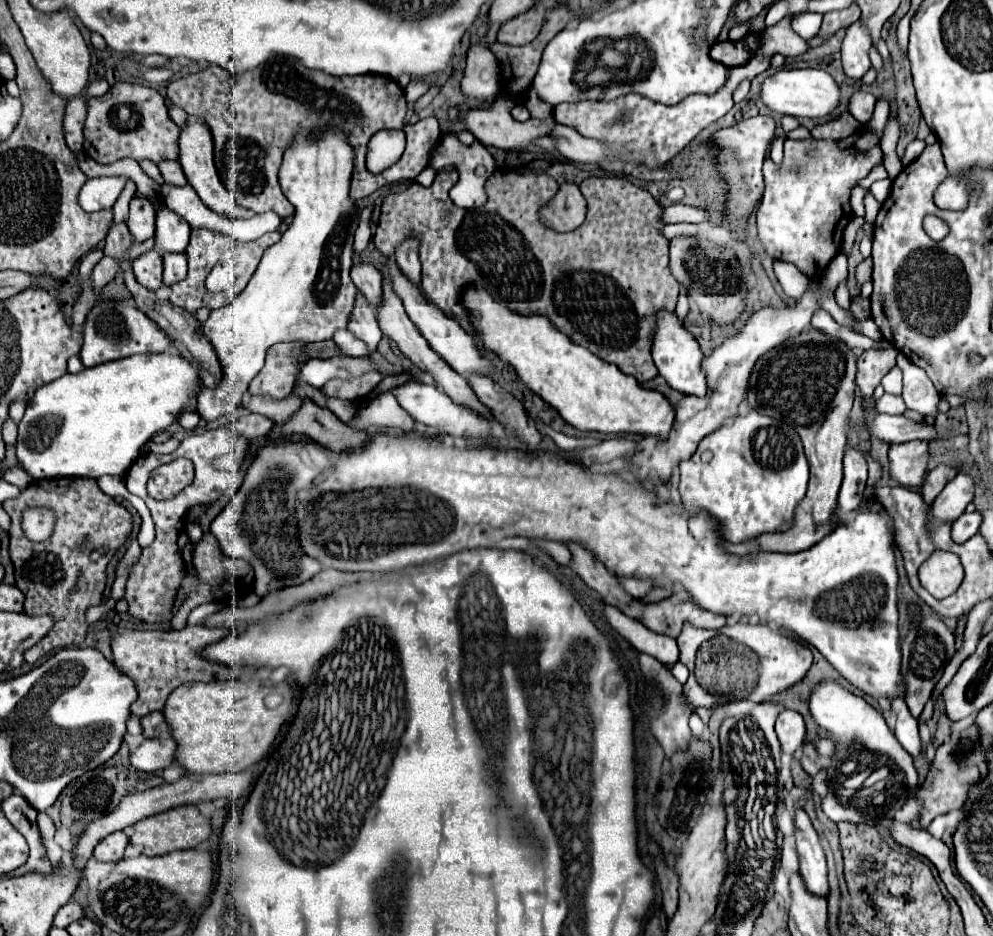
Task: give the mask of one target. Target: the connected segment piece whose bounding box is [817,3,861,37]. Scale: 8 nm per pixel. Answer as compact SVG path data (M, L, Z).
M853 3L847 9L841 11L831 11L823 15L823 25L821 31L817 33L817 37L831 37L835 35L839 29L847 29L849 25L853 25L859 19L859 7Z

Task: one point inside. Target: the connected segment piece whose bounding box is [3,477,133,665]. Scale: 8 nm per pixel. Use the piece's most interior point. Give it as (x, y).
(63, 575)

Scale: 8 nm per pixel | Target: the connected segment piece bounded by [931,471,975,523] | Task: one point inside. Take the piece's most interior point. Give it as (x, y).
(959, 493)

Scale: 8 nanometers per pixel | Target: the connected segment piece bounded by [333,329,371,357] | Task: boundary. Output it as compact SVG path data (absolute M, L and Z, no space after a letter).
M339 329L333 337L333 341L339 345L339 349L349 355L349 357L365 357L371 355L367 351L367 345L361 343L357 337L353 337L353 333L349 333L349 329Z

